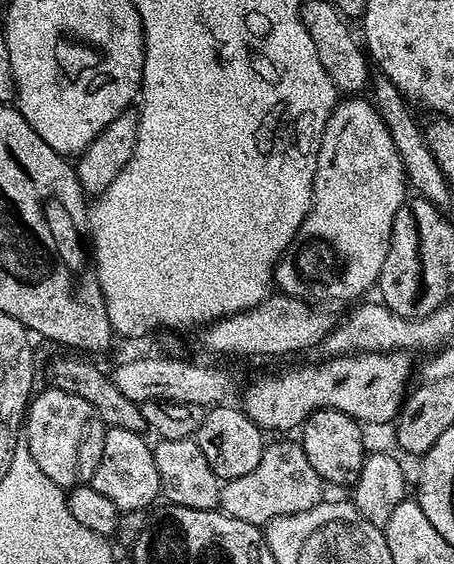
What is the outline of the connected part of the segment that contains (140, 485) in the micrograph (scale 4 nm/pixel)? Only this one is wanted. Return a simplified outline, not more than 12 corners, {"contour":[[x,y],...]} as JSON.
{"contour":[[109,428],[92,484],[120,512],[160,498],[151,443]]}

